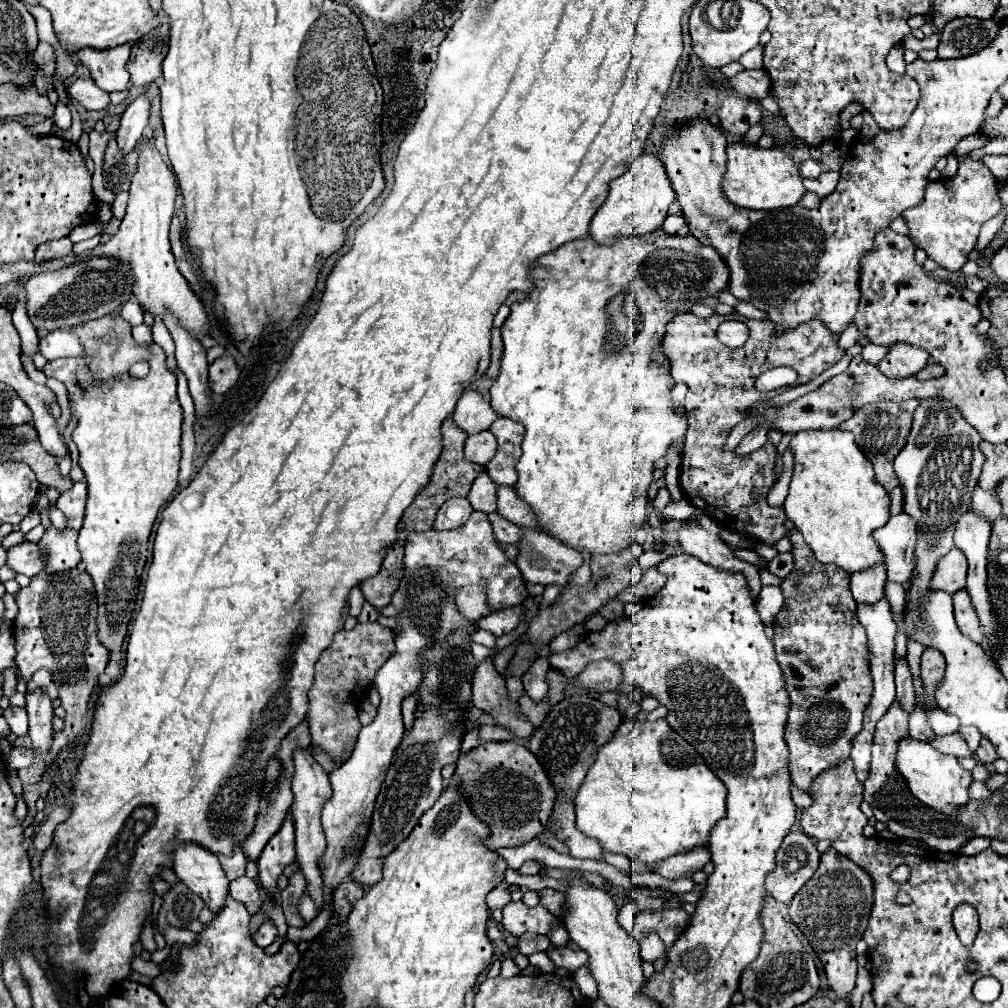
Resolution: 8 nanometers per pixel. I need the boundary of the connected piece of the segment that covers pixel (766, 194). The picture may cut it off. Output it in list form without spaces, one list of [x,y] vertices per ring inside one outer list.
[[[729,144],[727,156],[729,158],[727,158],[727,172],[723,176],[723,192],[729,202],[741,208],[751,208],[751,210],[789,208],[789,206],[795,206],[807,190],[819,194],[821,198],[829,196],[839,182],[839,172],[823,172],[815,180],[803,180],[795,162],[781,148],[763,150],[759,146]]]

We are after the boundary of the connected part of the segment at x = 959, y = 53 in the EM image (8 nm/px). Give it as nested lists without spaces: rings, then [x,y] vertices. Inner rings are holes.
[[[953,18],[941,30],[939,58],[963,58],[985,48],[997,34],[999,24],[995,20],[965,20]]]

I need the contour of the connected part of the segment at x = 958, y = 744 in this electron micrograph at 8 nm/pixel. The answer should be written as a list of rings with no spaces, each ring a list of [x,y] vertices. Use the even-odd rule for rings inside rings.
[[[953,734],[953,736],[935,736],[931,740],[931,744],[943,754],[954,755],[956,757],[972,756],[972,752],[960,734]]]

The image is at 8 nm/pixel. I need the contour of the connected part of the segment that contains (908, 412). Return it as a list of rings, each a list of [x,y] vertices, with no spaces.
[[[907,400],[901,404],[893,404],[893,402],[881,402],[877,406],[865,406],[859,408],[853,418],[849,418],[845,424],[841,424],[839,428],[849,430],[855,434],[855,442],[861,448],[861,452],[865,452],[867,460],[873,464],[873,468],[877,468],[875,478],[877,482],[891,492],[893,488],[897,488],[897,476],[893,472],[893,460],[895,456],[901,452],[901,448],[907,442],[907,434],[911,430],[911,420],[913,420],[913,412],[919,406],[919,400]]]

